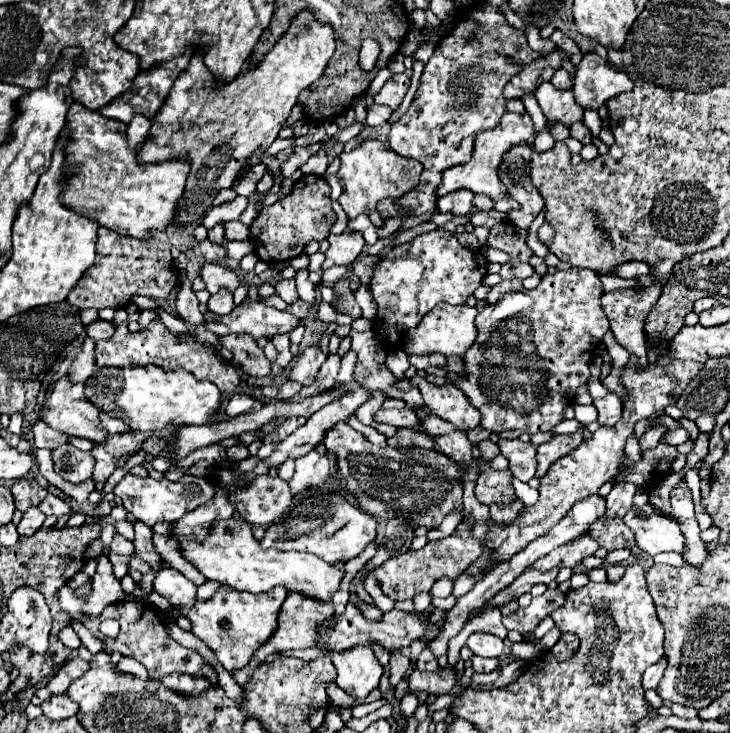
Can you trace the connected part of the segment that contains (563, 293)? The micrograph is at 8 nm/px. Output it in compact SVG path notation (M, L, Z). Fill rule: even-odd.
M582 268L556 270L554 274L544 274L542 282L534 290L512 292L498 304L488 304L476 316L478 336L462 356L466 374L456 380L456 386L468 396L470 404L480 410L482 428L490 432L520 430L526 434L536 434L548 432L564 420L564 408L574 400L576 388L588 382L592 354L608 332L608 318L600 308L602 294L602 284L596 272ZM500 350L506 362L504 368L498 366Z

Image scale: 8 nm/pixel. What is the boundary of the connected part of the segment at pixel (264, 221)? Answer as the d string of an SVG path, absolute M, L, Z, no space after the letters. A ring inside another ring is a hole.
M304 174L294 182L292 192L278 204L262 208L258 218L250 226L250 242L254 244L256 256L262 262L280 262L290 260L302 254L304 246L310 240L324 240L330 234L332 224L336 222L336 214L330 204L330 186L324 178Z

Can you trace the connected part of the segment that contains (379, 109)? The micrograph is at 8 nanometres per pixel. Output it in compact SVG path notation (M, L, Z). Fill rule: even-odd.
M372 106L368 110L368 116L366 116L366 124L368 126L382 126L384 122L388 122L392 110L388 106Z

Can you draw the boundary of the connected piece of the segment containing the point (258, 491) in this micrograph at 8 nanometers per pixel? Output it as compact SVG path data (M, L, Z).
M270 474L252 480L248 488L232 494L238 514L254 526L268 526L282 518L282 514L290 510L290 500L290 486L278 476L272 478Z

